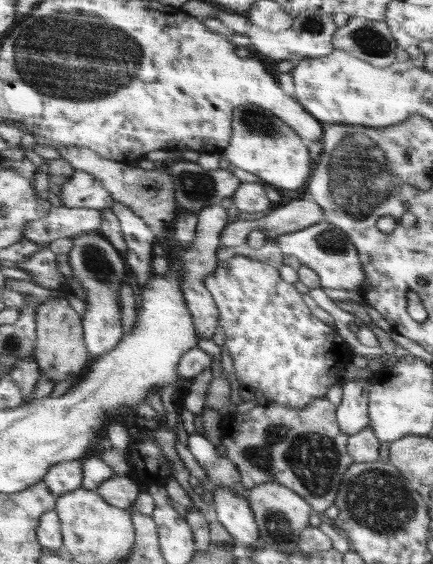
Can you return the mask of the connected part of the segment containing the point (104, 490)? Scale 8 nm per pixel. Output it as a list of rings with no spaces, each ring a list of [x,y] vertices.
[[[113,476],[102,482],[98,486],[97,492],[111,506],[125,510],[136,502],[140,487],[127,476]]]

